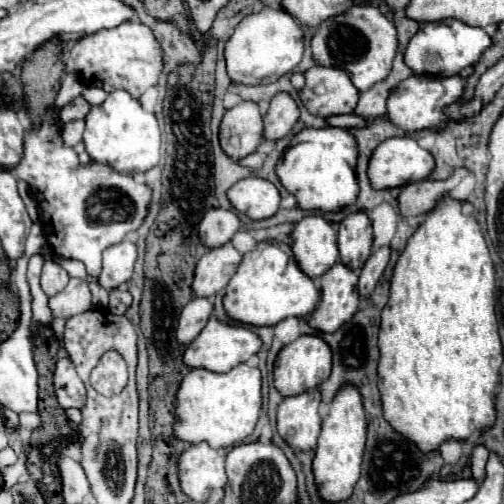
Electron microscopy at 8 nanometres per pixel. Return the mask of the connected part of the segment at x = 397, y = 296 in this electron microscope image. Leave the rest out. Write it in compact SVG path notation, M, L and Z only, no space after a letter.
M445 195L431 209L427 219L415 229L415 233L407 241L407 247L403 249L403 253L397 259L397 265L395 265L393 277L391 277L389 301L383 307L383 311L381 311L381 327L379 327L379 351L381 351L381 359L379 359L379 391L381 391L381 401L383 401L383 415L385 415L385 419L391 423L391 427L397 433L401 433L405 439L413 441L419 449L425 449L425 451L437 449L441 445L441 441L447 441L449 437L467 439L467 437L473 435L473 431L489 429L489 425L493 425L493 421L495 421L493 391L497 387L499 367L501 367L501 341L499 341L499 333L497 333L495 297L493 297L495 269L493 269L489 247L485 243L485 237L481 233L481 227L477 223L475 213L463 215L461 207L463 207L463 201Z

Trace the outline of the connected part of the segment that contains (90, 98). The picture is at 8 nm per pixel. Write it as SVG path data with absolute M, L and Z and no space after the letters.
M85 87L83 93L81 93L89 105L101 105L107 97L107 93L103 89L97 89L97 87Z

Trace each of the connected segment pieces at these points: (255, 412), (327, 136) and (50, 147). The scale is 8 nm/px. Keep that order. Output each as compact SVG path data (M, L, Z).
M241 363L229 373L191 369L175 393L173 435L185 443L209 443L213 449L231 447L249 437L261 411L261 371Z
M303 129L287 147L283 161L277 163L275 173L281 185L295 195L299 209L307 211L341 211L357 199L357 143L349 137L347 129Z
M49 123L41 125L37 133L27 131L25 155L15 173L29 183L41 207L45 237L55 255L85 263L87 273L95 279L101 273L101 253L121 243L129 231L139 229L151 201L151 189L145 183L137 183L131 175L117 173L101 163L79 165L77 153L63 145L61 129Z

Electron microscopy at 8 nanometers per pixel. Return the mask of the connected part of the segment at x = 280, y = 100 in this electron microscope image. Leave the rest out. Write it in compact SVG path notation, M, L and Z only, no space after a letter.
M279 93L271 99L269 111L263 117L263 139L269 141L279 141L283 137L287 137L293 129L293 125L299 119L299 109L297 103L287 95L287 93Z

